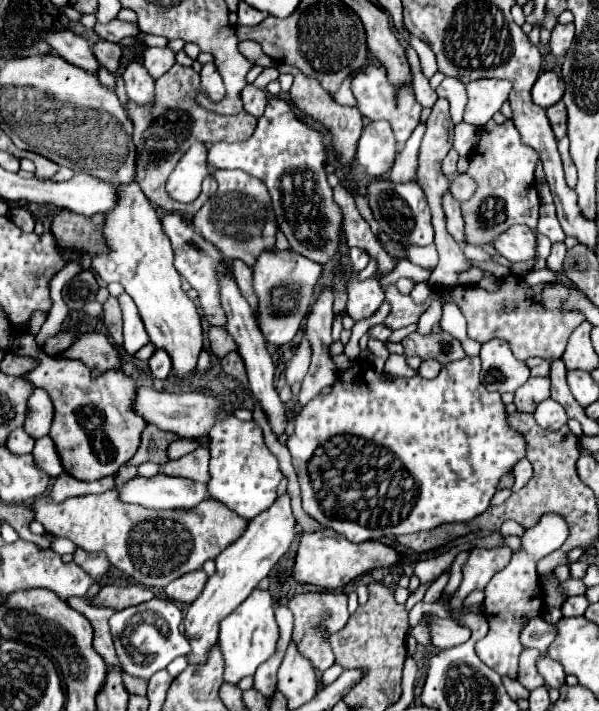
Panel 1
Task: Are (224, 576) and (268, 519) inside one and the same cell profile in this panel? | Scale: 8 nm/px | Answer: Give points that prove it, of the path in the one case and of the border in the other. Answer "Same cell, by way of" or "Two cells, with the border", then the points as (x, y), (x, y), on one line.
Same cell, by way of (251, 553)

